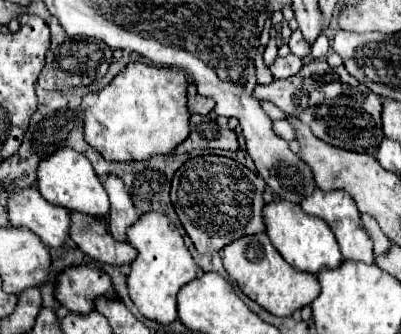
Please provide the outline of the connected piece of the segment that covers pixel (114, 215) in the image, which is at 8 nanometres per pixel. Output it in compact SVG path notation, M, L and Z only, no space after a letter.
M108 176L104 180L104 188L110 196L110 216L108 216L108 226L112 236L118 242L126 242L126 230L140 218L136 214L136 208L124 188L124 182L116 176Z

